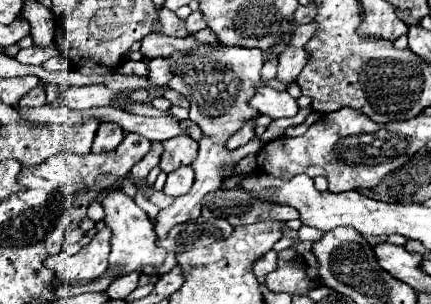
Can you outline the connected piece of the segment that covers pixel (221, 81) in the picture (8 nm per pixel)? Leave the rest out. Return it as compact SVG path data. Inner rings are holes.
M197 47L191 51L177 51L169 57L169 67L173 73L173 79L169 81L169 89L179 91L189 103L189 119L195 121L201 127L201 141L199 141L199 155L191 163L195 171L195 183L191 191L185 197L177 197L167 209L157 213L155 221L155 233L157 241L165 239L171 231L171 227L187 221L195 221L201 213L201 199L217 191L221 187L221 165L235 165L249 154L256 154L263 146L257 136L236 150L227 149L227 139L233 131L237 131L249 117L253 117L253 109L249 109L249 97L253 97L253 89L263 83L261 79L261 67L263 67L263 55L259 49L247 49L247 47Z

